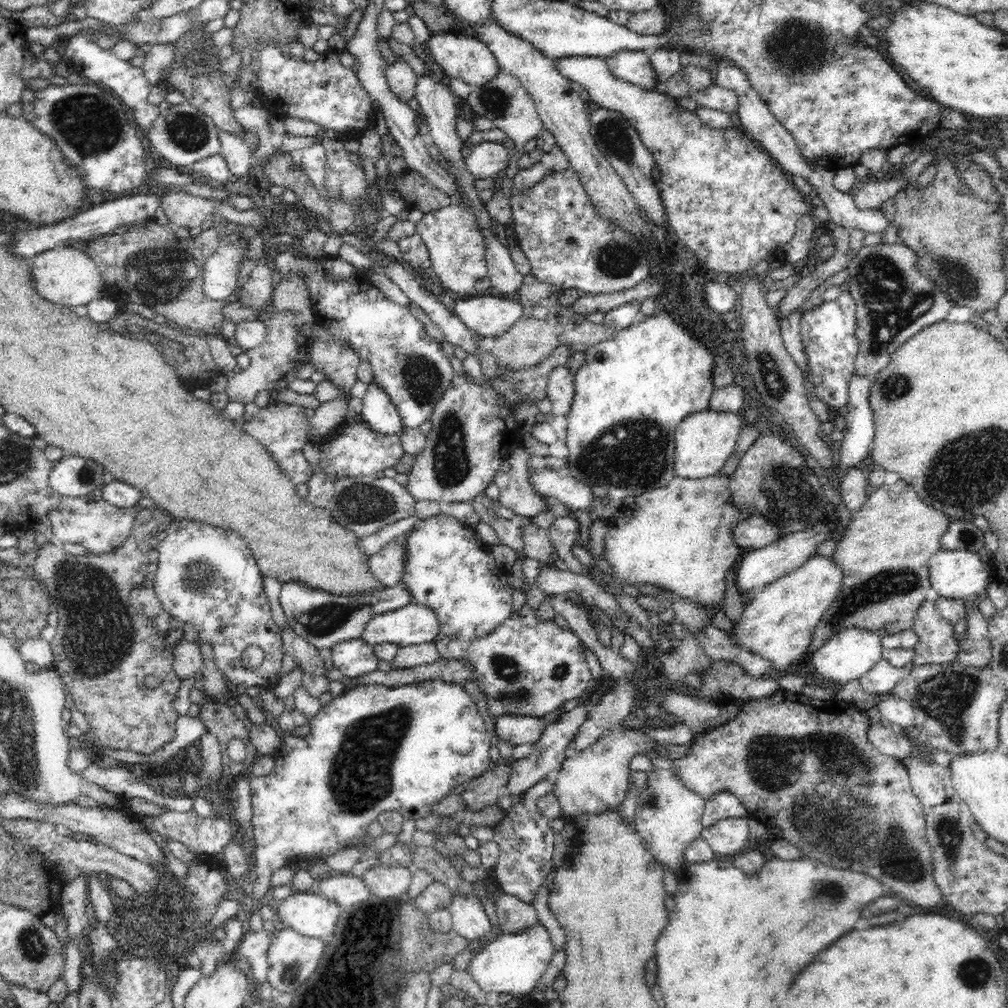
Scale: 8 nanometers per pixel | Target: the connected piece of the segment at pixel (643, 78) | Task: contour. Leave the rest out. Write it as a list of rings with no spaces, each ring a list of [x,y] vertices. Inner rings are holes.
[[[625,50],[605,57],[614,78],[630,82],[647,91],[658,89],[657,74],[654,72],[649,56],[644,51]]]

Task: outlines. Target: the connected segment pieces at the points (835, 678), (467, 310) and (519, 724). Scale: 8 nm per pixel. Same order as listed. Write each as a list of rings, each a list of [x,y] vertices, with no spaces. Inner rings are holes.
[[[847,627],[838,631],[832,638],[828,638],[822,646],[810,654],[812,666],[818,676],[832,684],[848,684],[866,674],[880,659],[882,659],[882,636],[874,630],[865,627]]]
[[[491,291],[482,296],[455,297],[453,313],[476,336],[496,339],[518,322],[523,306],[517,297],[510,298]]]
[[[506,715],[497,718],[495,730],[500,740],[504,739],[512,746],[517,746],[518,744],[528,744],[528,742],[536,744],[546,730],[546,726],[547,724],[538,717]]]

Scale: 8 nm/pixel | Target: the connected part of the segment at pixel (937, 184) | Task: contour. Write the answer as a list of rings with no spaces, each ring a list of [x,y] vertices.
[[[935,154],[936,174],[934,181],[921,191],[916,184],[908,184],[898,190],[898,194],[883,202],[879,209],[894,224],[897,236],[904,246],[917,251],[917,266],[921,267],[922,274],[928,274],[937,286],[948,290],[956,306],[973,308],[977,315],[996,308],[1001,296],[1006,290],[1006,271],[1004,268],[1004,255],[1000,245],[1000,232],[1005,222],[1002,204],[988,202],[967,192],[964,182],[958,177],[953,162],[944,154]]]

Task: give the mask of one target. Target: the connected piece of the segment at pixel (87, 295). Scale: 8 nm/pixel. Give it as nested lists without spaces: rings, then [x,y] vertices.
[[[58,246],[36,254],[31,260],[30,276],[38,294],[48,302],[66,308],[84,306],[100,298],[105,285],[101,275],[102,269],[98,261],[86,254],[84,249]]]

